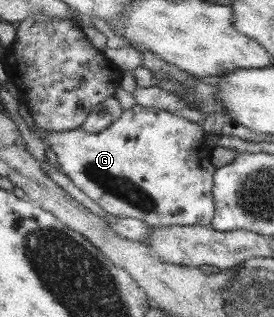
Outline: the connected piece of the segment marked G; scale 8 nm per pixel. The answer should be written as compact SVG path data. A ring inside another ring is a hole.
M134 105L123 113L111 127L101 133L87 133L81 129L63 133L49 132L42 139L73 183L93 198L109 214L143 221L149 228L169 227L169 225L202 226L210 228L215 203L212 201L211 177L213 165L209 163L209 153L203 143L203 127L174 113Z

